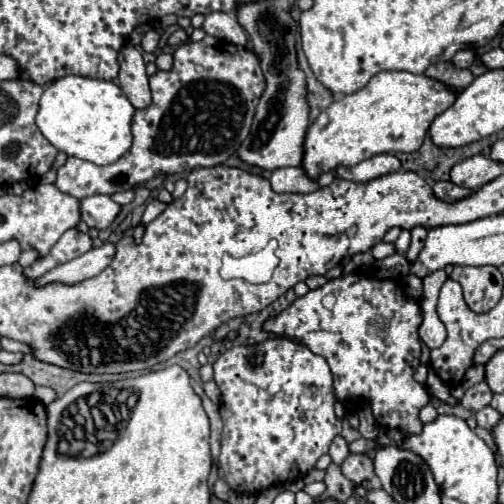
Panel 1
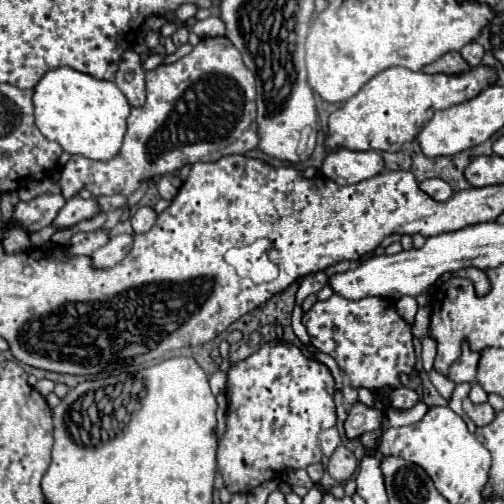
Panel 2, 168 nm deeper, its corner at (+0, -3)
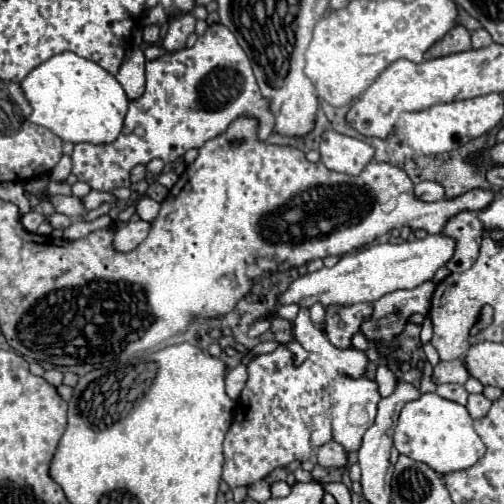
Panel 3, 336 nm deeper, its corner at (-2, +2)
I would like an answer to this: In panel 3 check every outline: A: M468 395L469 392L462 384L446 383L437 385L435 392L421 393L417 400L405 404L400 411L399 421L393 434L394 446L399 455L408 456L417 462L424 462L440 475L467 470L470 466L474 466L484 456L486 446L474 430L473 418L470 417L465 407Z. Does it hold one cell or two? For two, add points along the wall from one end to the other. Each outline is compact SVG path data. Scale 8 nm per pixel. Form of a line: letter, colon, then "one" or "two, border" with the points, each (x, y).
A: two, border (435, 390), (442, 397), (464, 405)

